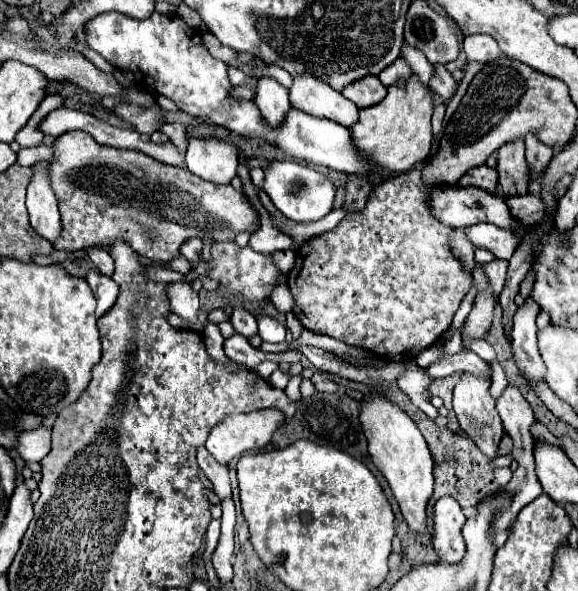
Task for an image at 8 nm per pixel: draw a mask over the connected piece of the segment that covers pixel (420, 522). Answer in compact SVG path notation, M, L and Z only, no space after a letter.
M375 394L371 402L365 402L361 406L359 418L369 442L369 454L373 458L373 464L389 482L399 510L409 524L409 530L423 534L427 530L427 502L433 494L433 458L423 434L397 404L379 394Z

